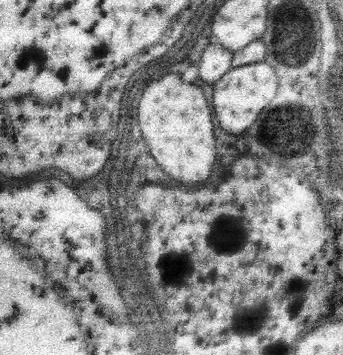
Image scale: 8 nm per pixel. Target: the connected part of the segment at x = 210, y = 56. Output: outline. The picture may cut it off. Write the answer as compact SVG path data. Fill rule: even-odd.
M211 37L209 44L205 46L201 54L201 60L197 66L197 78L205 84L212 84L219 80L231 69L231 55L229 50L217 44L215 39Z

